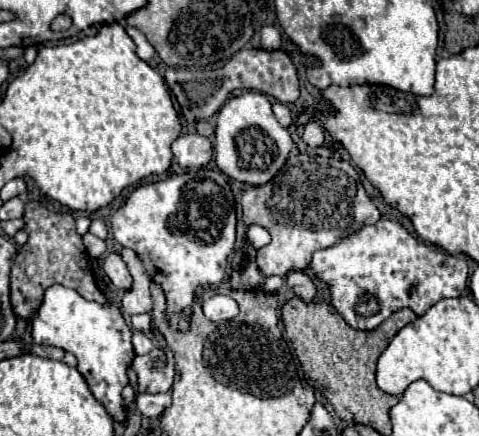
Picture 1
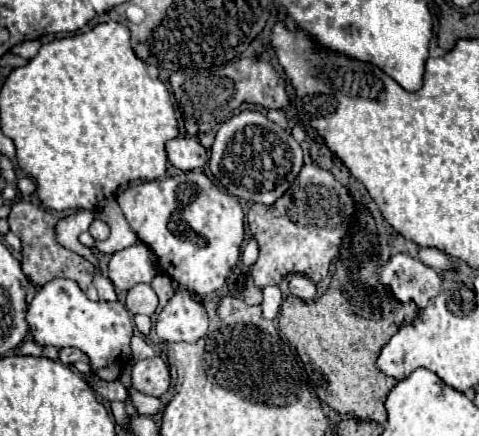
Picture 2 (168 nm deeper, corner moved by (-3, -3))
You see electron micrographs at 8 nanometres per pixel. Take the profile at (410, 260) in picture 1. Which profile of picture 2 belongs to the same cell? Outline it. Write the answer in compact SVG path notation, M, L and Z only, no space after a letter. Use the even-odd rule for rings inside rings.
M406 253L394 255L380 267L380 281L398 301L414 301L420 309L442 291L438 273Z

